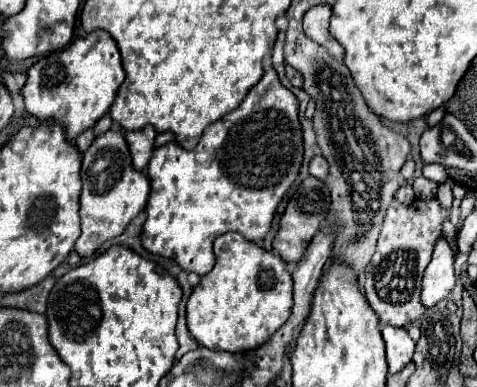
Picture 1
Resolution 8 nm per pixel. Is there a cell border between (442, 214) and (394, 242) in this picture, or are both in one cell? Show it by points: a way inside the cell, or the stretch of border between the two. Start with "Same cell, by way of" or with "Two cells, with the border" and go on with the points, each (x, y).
Same cell, by way of (417, 220), (413, 233)

